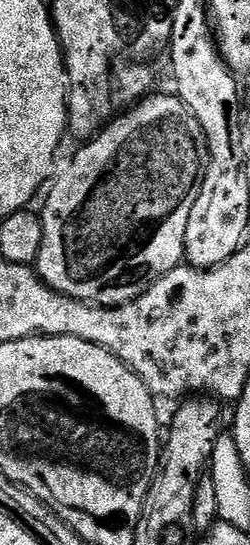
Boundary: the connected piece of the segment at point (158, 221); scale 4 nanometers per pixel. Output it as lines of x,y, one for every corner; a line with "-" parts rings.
176,95
170,97
147,96
138,104
127,117
122,117
119,121
107,124
70,161
70,166
59,172
53,178
48,192
45,194
46,202
40,208
42,226
44,227
44,243
40,243
40,255
36,262
36,272
41,277
44,284
50,289
55,289
57,293
63,293
65,297
72,297
76,301
85,301
91,305
99,306
103,309
115,309
118,305
127,305
134,301
140,294
154,282
160,280
168,271
177,269
183,264
186,256
184,247
184,231
188,231
188,215
192,215
192,207
196,203
196,195
200,195
200,187
206,178
206,162
208,154
206,152
206,136
200,127
198,120
188,111
188,107

